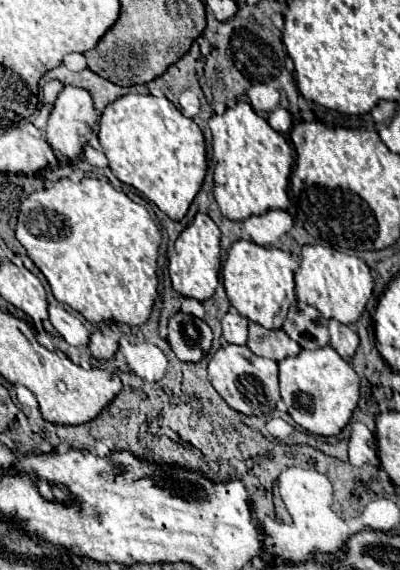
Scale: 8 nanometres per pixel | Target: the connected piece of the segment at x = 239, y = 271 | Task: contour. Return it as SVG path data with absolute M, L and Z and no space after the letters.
M235 241L229 249L227 261L223 265L223 285L231 305L249 321L263 325L265 329L279 329L285 321L289 305L295 297L293 275L299 263L277 247L261 247L253 241Z

